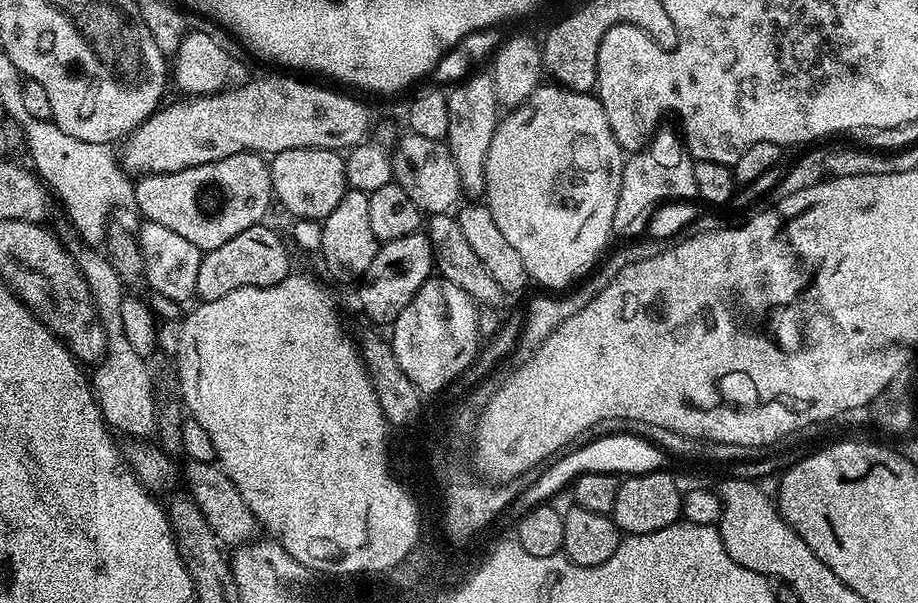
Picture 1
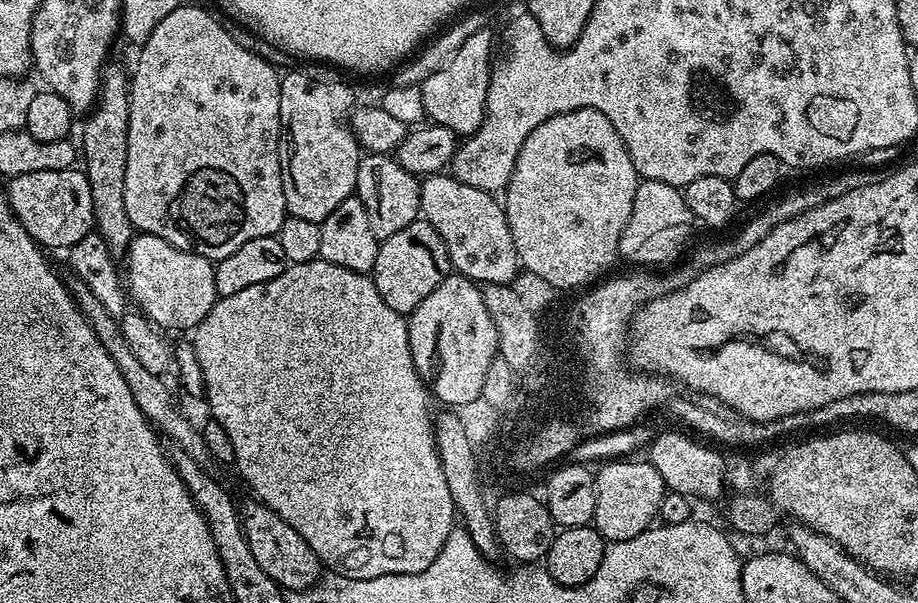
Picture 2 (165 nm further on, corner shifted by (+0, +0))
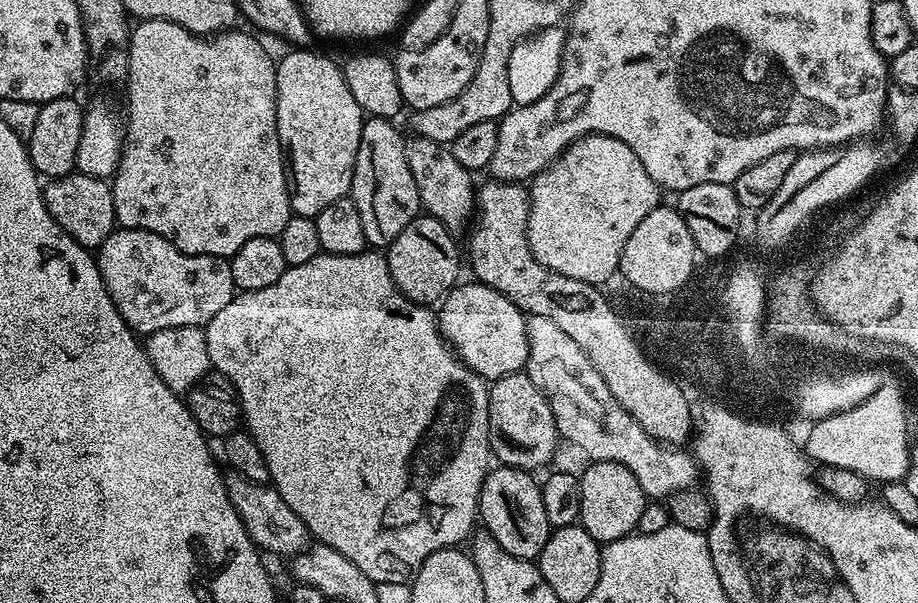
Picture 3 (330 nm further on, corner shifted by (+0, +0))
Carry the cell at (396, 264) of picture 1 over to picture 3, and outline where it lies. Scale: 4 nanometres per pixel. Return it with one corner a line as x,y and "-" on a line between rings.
421,214
410,222
410,226
406,226
406,230
402,230
402,234
398,234
398,238
394,238
392,244
388,245
386,255
390,274
394,278
398,290
407,300
412,300
415,304
432,306
443,301
444,297
456,287
461,279
460,256
462,260
462,248
461,245
460,248
456,245
456,240
457,237
449,232
446,226
442,226
442,222
438,222
433,216

